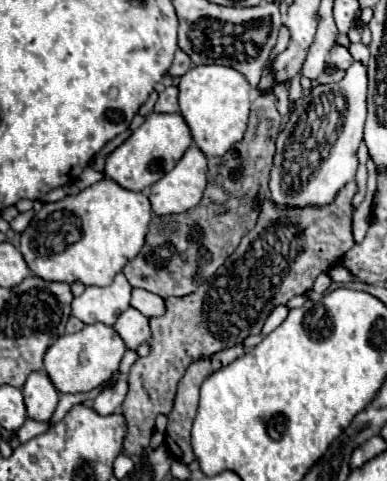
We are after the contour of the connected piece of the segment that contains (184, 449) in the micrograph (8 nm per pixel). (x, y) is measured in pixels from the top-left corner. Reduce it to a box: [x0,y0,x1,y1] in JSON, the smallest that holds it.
[165,344,245,464]

